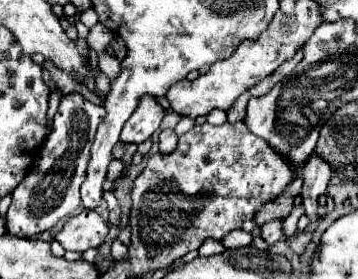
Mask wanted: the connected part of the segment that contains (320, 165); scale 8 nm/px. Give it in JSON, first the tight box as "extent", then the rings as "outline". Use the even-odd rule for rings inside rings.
{"extent":[301,153,331,223],"outline":[[[313,153],[301,167],[301,175],[305,179],[301,195],[303,195],[303,203],[305,203],[305,215],[309,217],[311,223],[319,221],[317,197],[325,193],[327,183],[331,179],[331,165],[323,163],[323,161],[325,161],[323,157]]]}

